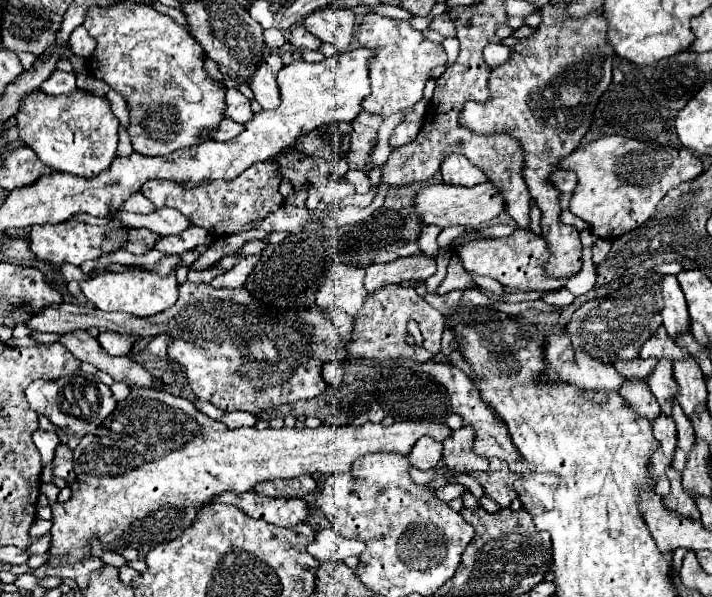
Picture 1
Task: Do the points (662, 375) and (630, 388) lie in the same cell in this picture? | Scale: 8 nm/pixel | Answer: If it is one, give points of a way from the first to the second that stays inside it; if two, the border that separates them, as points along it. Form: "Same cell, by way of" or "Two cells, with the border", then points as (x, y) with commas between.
Two cells, with the border (647, 379), (647, 384), (649, 385), (651, 392), (654, 394), (654, 397), (657, 399), (657, 402), (661, 407), (662, 413)

